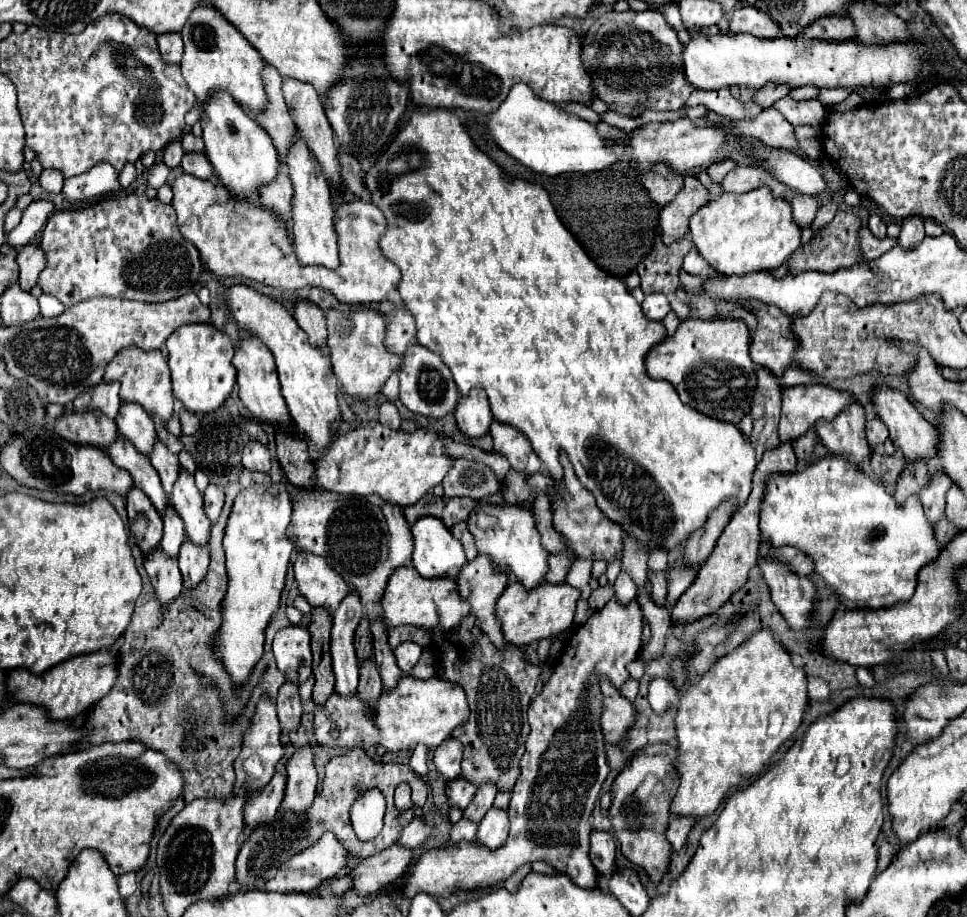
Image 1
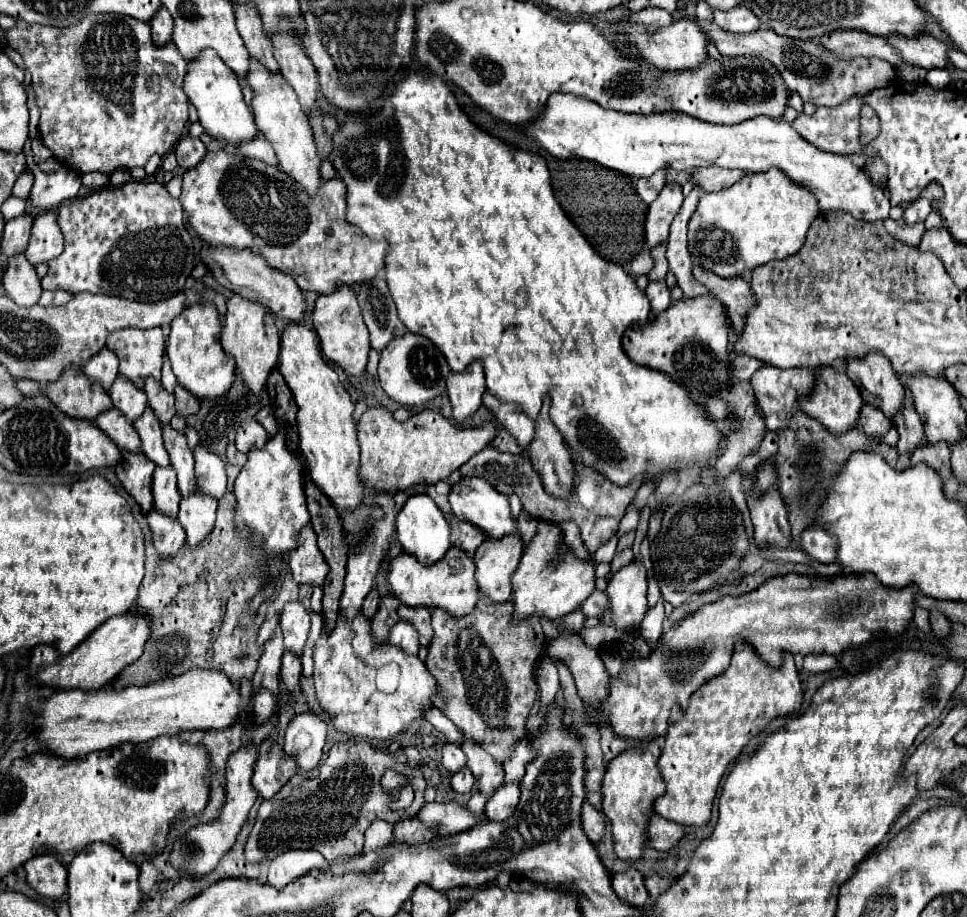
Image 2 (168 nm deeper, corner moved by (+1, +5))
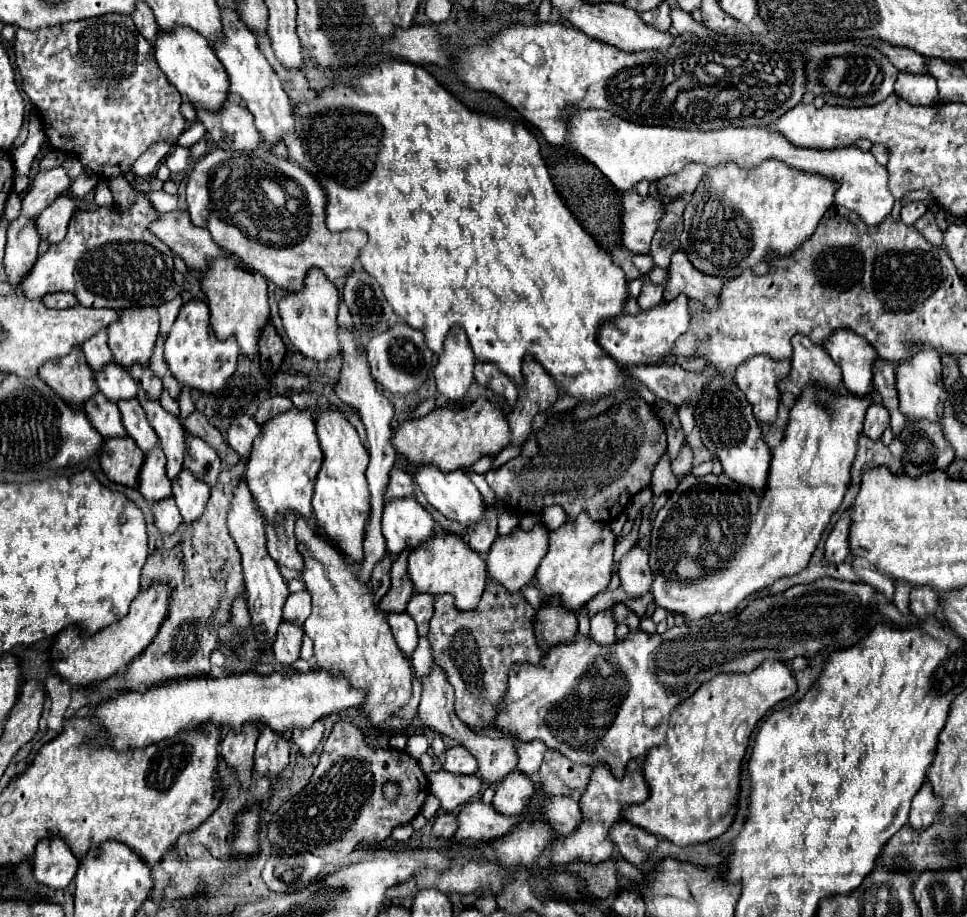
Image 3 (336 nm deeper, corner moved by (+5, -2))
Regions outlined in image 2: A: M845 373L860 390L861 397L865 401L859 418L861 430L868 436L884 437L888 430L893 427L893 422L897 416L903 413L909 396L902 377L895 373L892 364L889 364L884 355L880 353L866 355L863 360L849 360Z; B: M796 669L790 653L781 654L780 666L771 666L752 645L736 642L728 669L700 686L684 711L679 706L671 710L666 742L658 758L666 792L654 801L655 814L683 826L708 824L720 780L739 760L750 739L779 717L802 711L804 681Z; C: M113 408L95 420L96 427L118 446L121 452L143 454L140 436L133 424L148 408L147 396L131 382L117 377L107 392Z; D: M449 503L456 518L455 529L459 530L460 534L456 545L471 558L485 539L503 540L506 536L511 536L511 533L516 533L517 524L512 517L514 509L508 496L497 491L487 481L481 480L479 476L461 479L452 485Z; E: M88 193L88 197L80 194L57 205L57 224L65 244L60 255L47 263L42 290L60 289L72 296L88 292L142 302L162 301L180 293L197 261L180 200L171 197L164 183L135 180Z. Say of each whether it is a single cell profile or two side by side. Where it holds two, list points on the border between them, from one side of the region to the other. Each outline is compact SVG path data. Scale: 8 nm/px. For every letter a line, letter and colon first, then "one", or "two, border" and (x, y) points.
A: two, border (865, 402), (875, 406), (888, 419), (893, 421)
B: one
C: two, border (113, 408), (115, 407), (132, 424)
D: two, border (456, 521), (464, 520), (471, 522), (487, 537)
E: one

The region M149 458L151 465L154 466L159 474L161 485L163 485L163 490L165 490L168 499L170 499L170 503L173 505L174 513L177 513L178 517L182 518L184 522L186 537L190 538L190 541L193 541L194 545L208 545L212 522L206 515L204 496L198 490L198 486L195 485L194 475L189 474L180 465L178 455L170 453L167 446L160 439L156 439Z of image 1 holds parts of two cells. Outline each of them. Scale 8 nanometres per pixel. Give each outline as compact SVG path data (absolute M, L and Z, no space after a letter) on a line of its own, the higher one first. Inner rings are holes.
M156 439L152 453L149 455L151 465L160 477L161 485L167 495L173 491L177 477L180 477L180 463L178 455L170 453L167 446L160 439Z
M182 466L180 477L177 477L168 499L173 505L174 513L184 522L186 537L190 538L194 545L208 545L212 522L204 509L204 496L195 485L194 475L189 474Z

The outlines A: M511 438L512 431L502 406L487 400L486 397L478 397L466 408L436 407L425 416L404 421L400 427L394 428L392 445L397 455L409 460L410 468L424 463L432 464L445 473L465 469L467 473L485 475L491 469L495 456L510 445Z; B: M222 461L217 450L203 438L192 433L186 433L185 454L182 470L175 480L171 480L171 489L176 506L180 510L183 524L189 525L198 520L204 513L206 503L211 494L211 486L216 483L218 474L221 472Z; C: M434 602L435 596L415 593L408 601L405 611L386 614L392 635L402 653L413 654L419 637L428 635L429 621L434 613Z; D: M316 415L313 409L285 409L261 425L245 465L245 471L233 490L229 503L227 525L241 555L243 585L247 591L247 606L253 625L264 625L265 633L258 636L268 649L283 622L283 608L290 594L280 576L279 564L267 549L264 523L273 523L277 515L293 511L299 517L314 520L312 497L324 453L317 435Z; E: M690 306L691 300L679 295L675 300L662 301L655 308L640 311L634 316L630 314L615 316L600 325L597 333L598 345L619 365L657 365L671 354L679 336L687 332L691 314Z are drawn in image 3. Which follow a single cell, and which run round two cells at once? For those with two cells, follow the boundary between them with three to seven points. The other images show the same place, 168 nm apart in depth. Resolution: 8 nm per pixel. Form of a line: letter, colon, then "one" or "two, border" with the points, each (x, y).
A: two, border (494, 457), (483, 456), (472, 463), (466, 470)
B: two, border (183, 467), (187, 467), (210, 487)
C: two, border (405, 611), (414, 621), (419, 636)
D: two, border (242, 477), (245, 479), (249, 492), (265, 521)
E: one

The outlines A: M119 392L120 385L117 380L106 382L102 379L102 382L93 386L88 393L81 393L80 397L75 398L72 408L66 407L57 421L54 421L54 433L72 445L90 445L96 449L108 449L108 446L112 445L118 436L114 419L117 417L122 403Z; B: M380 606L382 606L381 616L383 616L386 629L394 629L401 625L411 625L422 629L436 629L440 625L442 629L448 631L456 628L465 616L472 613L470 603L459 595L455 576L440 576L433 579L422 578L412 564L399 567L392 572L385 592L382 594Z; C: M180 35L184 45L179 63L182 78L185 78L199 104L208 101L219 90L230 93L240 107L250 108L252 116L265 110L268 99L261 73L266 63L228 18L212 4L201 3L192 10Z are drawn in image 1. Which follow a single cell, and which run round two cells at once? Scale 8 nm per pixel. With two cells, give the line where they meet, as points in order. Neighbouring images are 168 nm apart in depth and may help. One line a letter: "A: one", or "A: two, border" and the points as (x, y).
A: two, border (72, 408), (79, 411), (93, 410), (101, 412), (113, 419)
B: one
C: one

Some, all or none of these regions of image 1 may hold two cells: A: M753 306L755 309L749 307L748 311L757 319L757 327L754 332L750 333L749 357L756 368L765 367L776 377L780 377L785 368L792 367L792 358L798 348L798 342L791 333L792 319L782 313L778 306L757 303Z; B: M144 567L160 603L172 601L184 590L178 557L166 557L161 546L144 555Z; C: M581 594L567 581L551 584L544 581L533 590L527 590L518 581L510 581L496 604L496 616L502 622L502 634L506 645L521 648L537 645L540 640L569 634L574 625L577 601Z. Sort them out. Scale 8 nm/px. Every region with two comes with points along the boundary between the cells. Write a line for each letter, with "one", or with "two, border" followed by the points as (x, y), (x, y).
A: one
B: one
C: one

